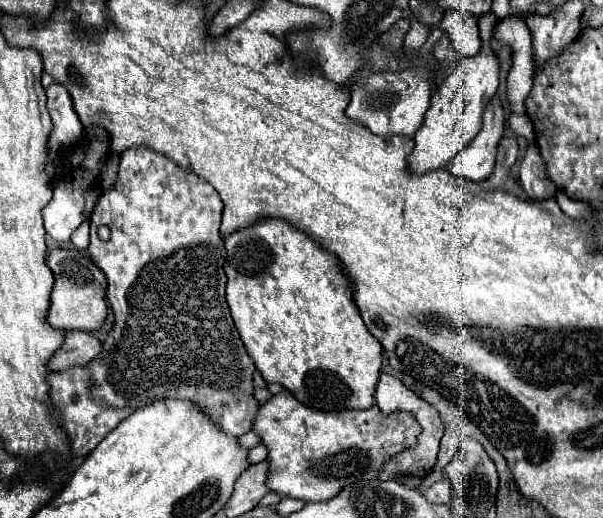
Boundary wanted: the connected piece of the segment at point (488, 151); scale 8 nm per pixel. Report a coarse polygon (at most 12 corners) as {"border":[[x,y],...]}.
{"border":[[495,97],[483,129],[453,163],[451,175],[487,181],[505,129],[503,103]]}

